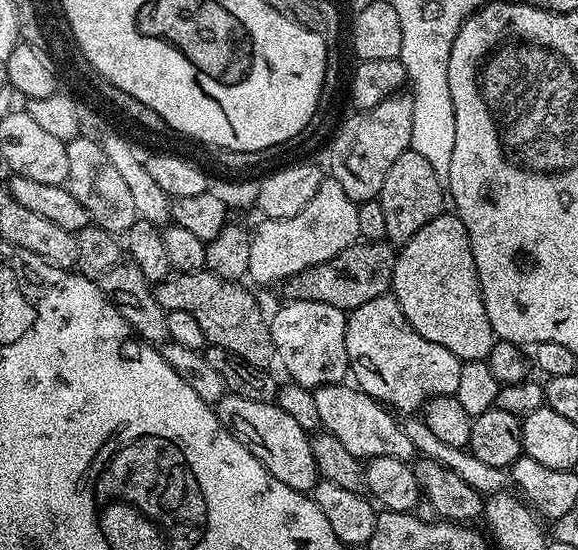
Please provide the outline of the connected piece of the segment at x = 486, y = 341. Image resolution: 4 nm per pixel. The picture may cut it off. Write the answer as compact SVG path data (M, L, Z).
M442 214L431 218L419 234L415 234L407 243L400 245L393 271L391 294L399 302L407 322L427 342L436 342L439 346L451 350L462 362L471 360L484 361L492 350L495 337L487 310L483 306L483 294L475 270L475 258L471 254L471 242L463 222L455 214Z

